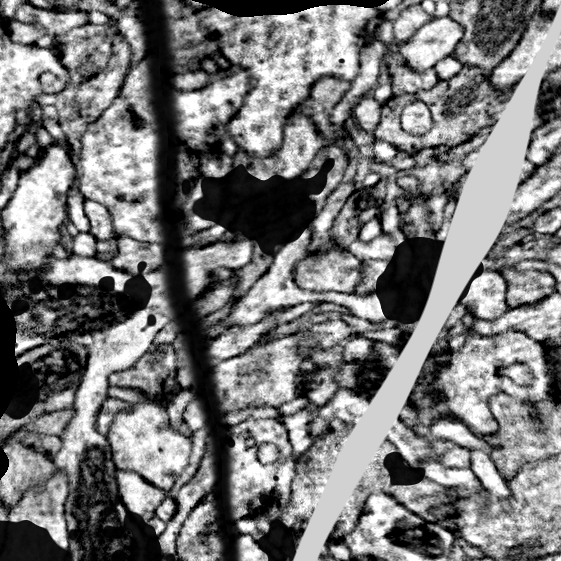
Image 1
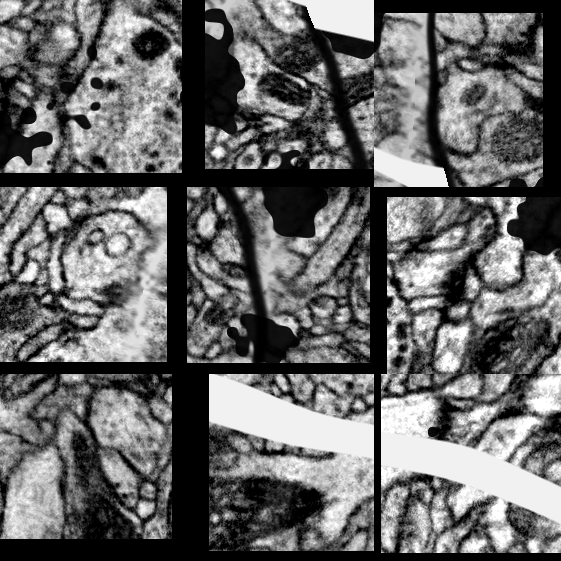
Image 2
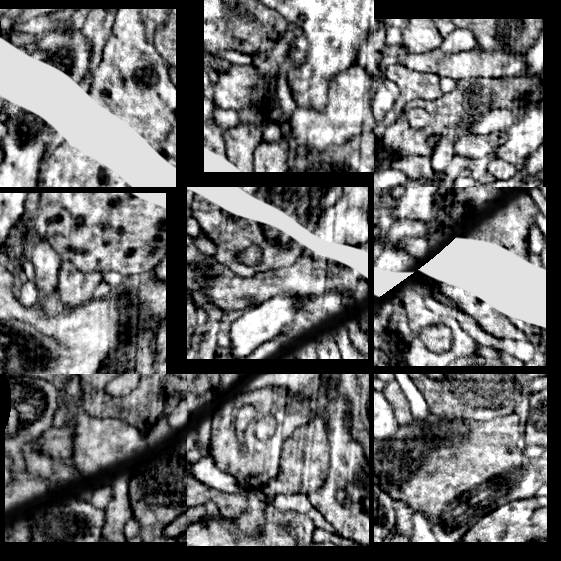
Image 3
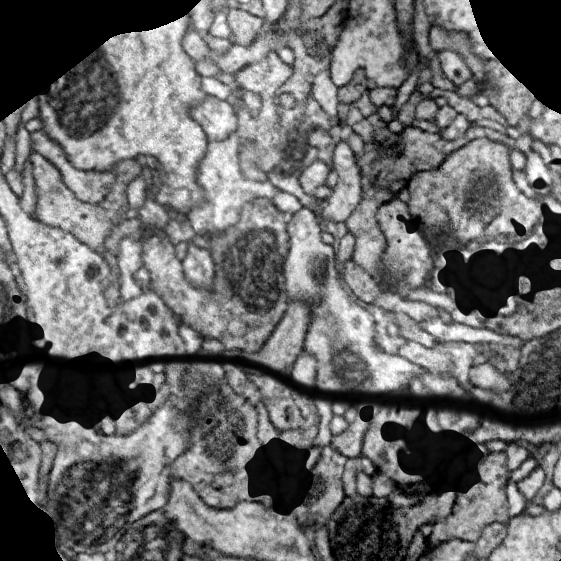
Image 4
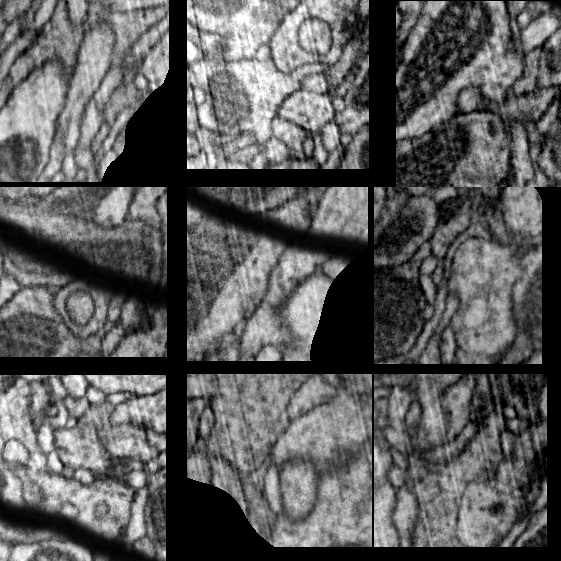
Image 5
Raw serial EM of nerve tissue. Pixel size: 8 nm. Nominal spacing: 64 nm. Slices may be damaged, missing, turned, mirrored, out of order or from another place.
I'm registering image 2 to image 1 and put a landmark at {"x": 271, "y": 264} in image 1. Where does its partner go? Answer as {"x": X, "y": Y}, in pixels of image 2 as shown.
{"x": 508, "y": 388}

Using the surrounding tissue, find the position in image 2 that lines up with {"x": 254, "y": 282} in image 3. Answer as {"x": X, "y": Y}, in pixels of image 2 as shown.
{"x": 471, "y": 417}

